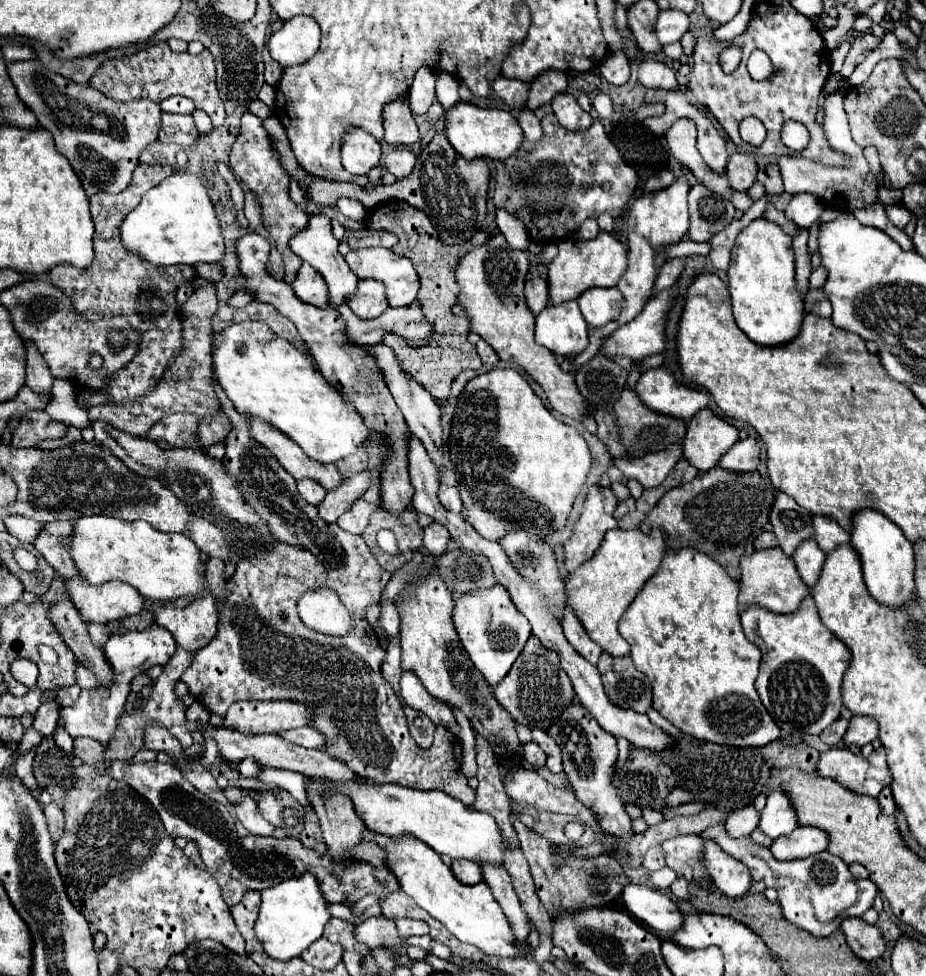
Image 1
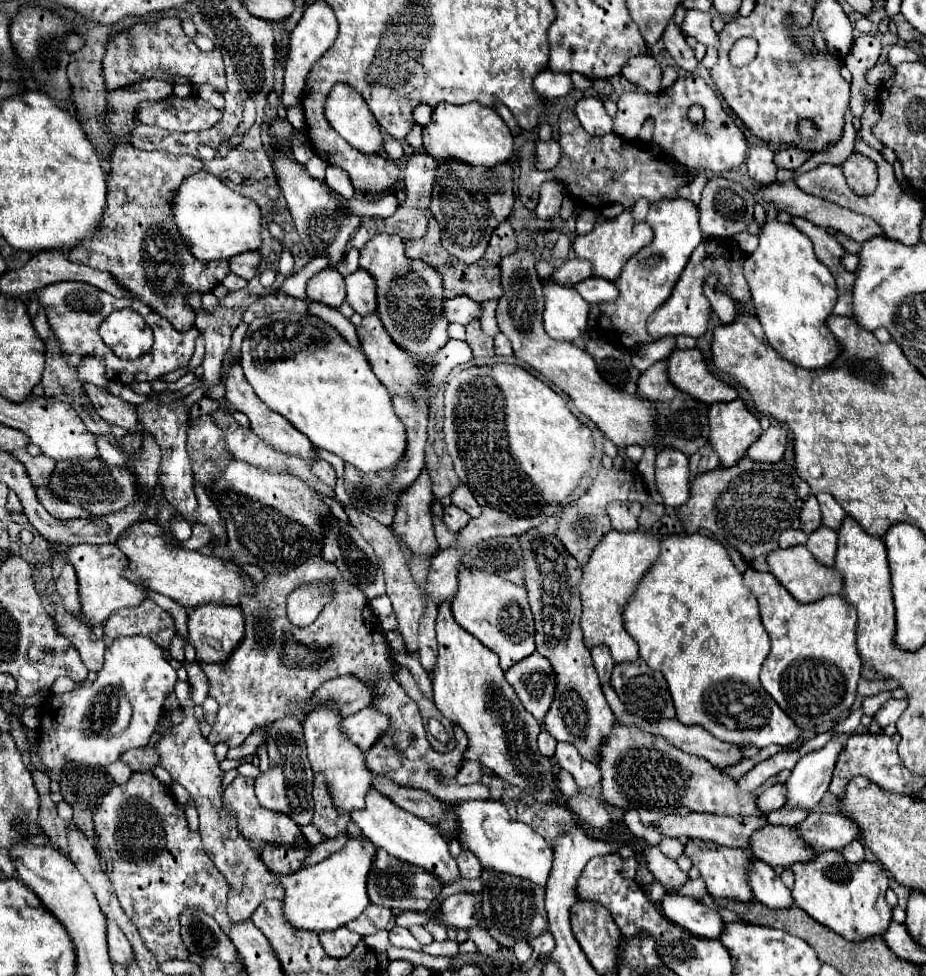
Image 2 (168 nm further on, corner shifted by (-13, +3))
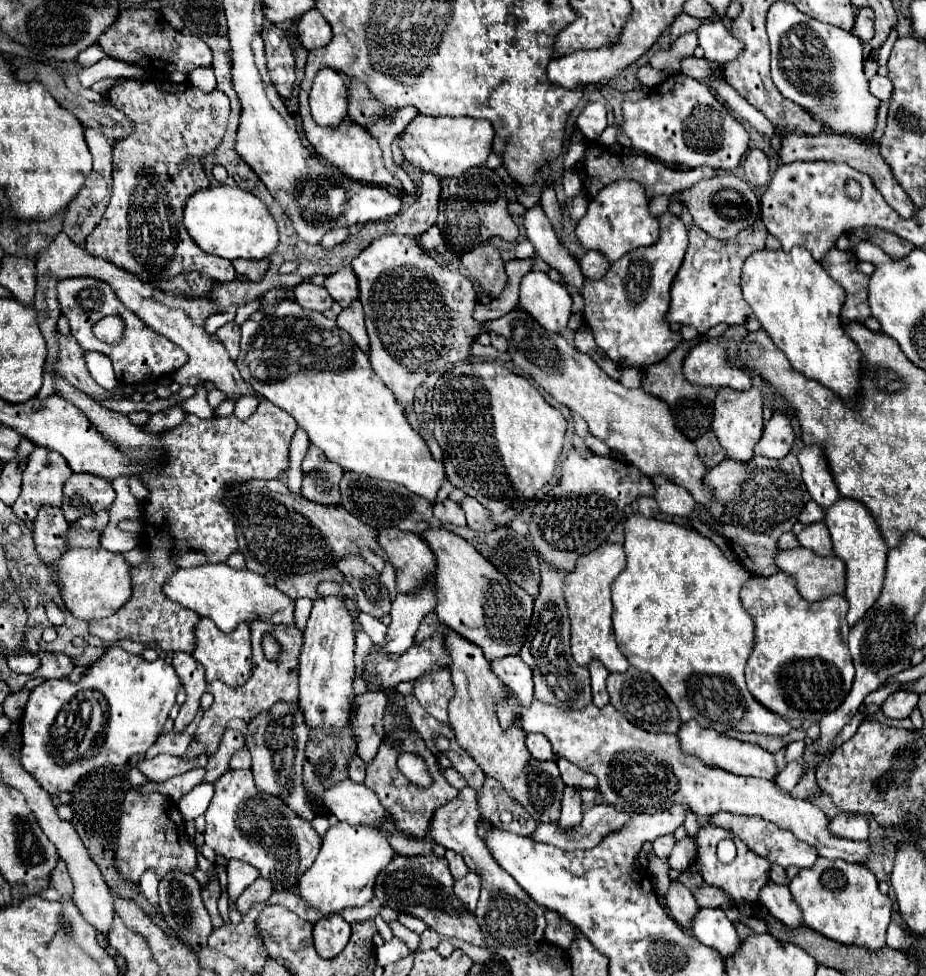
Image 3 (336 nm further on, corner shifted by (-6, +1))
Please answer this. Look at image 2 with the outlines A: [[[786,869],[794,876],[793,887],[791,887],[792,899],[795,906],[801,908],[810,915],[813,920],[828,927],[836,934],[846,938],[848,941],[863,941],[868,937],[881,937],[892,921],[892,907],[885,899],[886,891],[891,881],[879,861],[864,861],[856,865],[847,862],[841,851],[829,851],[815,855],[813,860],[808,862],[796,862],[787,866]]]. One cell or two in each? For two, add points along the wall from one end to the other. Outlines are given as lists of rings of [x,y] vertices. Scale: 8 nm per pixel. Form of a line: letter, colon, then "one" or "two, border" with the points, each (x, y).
A: one

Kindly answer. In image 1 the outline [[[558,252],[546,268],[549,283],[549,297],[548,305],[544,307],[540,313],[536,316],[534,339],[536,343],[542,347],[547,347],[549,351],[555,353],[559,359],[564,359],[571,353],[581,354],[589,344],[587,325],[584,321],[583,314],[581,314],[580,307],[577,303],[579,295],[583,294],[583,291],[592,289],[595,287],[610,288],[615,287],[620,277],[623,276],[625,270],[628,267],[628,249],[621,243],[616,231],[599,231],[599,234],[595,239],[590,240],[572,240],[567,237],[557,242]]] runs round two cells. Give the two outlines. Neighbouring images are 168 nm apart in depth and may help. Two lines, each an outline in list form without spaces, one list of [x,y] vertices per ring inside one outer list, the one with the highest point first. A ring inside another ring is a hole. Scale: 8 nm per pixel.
[[[599,231],[595,239],[572,240],[567,237],[557,242],[558,252],[546,268],[549,283],[548,304],[558,305],[577,300],[583,291],[595,287],[615,287],[628,267],[628,249],[621,243],[616,231]]]
[[[576,300],[558,305],[548,304],[536,316],[534,339],[536,343],[555,353],[559,359],[564,359],[571,353],[581,354],[586,349],[589,344],[587,325]]]

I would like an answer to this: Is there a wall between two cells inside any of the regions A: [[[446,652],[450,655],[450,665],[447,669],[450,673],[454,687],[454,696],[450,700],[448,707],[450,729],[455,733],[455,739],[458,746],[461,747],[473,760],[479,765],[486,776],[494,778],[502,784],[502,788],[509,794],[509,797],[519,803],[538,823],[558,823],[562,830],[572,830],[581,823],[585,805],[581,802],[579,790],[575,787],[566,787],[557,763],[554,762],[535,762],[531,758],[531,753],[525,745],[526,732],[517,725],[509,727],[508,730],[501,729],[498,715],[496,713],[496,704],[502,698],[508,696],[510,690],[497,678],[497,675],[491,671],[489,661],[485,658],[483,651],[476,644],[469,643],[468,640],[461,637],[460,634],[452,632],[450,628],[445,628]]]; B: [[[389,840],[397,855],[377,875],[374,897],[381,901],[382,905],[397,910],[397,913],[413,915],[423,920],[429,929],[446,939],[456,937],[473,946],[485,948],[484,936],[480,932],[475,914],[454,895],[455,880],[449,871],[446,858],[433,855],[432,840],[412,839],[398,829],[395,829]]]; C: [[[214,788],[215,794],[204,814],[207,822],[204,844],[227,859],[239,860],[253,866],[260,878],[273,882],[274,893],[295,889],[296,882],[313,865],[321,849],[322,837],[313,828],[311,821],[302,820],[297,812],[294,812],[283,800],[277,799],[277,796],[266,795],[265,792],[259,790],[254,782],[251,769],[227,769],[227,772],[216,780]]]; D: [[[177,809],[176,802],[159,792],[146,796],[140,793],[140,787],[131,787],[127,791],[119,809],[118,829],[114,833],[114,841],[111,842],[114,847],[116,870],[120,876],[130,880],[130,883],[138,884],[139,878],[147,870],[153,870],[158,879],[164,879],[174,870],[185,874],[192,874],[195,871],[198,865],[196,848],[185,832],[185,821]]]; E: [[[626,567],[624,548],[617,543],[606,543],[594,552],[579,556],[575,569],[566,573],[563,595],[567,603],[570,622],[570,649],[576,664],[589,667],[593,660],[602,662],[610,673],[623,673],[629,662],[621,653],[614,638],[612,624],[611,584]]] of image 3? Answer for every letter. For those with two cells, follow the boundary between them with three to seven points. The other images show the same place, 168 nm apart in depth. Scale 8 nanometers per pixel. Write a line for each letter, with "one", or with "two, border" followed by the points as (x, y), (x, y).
A: two, border (565, 786), (561, 804), (558, 822)
B: two, border (431, 853), (414, 854), (397, 855)
C: one
D: one
E: one

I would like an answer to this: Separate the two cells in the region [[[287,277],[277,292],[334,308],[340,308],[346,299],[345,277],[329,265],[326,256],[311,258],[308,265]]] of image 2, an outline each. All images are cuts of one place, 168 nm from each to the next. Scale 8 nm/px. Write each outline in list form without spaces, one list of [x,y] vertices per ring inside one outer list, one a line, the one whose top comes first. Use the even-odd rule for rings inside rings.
[[[326,256],[311,258],[308,265],[304,265],[300,271],[287,276],[288,278],[284,280],[283,284],[277,289],[277,292],[283,292],[288,296],[294,296],[294,298],[298,299],[307,299],[305,292],[308,280],[323,268],[327,268],[328,265]]]
[[[328,265],[308,280],[305,294],[314,302],[340,308],[346,299],[345,277]]]

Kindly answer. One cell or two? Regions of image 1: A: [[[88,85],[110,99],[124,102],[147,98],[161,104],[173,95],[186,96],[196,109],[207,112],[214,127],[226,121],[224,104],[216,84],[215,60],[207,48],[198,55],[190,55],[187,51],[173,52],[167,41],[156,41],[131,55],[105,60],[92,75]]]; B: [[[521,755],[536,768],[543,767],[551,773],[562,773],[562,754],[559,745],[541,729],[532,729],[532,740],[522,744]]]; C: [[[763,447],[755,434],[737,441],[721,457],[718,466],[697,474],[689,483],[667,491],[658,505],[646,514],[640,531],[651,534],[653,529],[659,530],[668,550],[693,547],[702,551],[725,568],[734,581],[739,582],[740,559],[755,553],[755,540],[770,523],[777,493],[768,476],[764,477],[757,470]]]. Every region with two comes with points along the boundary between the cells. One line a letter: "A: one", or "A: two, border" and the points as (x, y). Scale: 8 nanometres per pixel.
A: one
B: two, border (532, 740), (545, 753), (546, 764)
C: two, border (718, 466), (735, 471), (756, 470)

